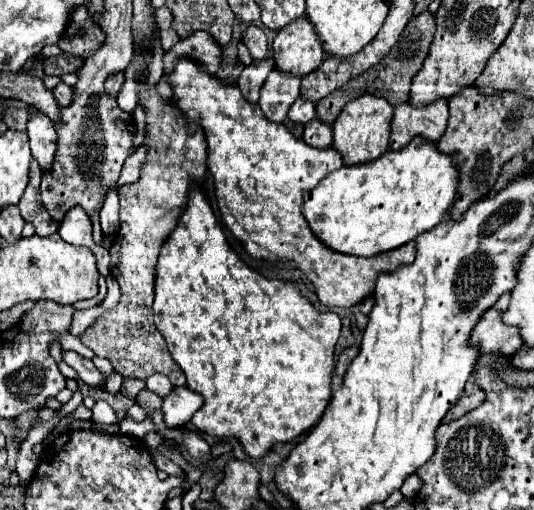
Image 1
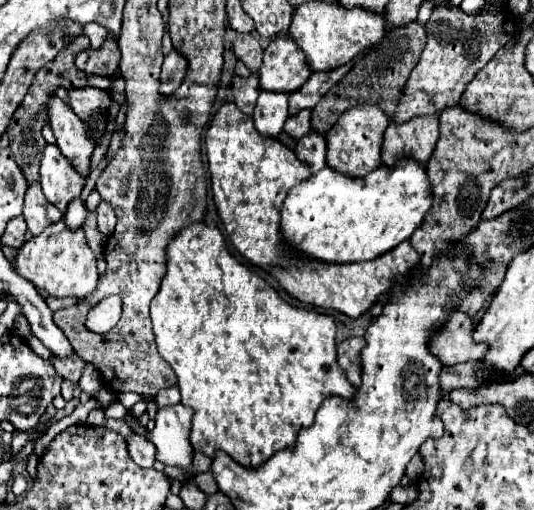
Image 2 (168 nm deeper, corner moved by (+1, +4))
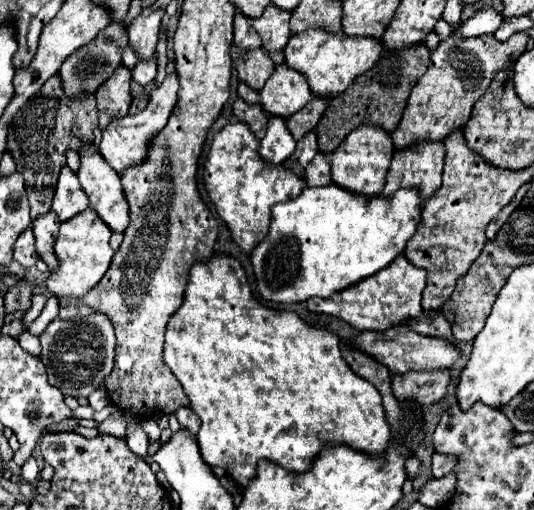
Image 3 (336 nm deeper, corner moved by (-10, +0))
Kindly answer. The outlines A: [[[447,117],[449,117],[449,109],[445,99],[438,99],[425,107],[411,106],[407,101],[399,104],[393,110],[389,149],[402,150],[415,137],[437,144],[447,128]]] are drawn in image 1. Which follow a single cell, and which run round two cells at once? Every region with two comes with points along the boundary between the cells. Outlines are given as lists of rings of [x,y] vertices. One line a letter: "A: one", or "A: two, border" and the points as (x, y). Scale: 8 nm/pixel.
A: one

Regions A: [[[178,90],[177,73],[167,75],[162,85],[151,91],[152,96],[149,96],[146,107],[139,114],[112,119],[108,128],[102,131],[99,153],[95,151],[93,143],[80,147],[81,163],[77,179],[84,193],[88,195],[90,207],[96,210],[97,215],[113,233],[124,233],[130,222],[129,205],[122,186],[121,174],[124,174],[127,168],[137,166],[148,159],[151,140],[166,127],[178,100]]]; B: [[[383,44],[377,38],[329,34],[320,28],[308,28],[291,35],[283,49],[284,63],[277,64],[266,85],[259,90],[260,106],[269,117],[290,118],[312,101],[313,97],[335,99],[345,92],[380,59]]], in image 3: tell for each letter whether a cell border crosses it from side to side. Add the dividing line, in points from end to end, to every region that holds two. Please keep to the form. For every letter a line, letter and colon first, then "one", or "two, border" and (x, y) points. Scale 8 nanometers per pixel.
A: two, border (99, 152), (103, 159), (120, 175)
B: two, border (282, 63), (295, 69), (306, 80), (313, 96)

